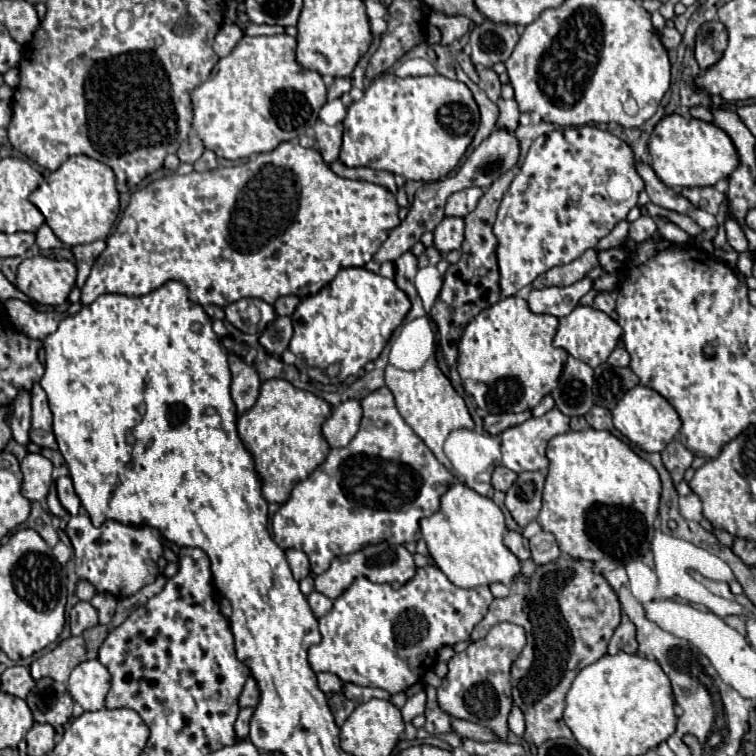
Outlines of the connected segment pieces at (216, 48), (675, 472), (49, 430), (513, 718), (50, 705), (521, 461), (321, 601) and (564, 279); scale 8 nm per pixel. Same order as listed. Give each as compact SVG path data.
M225 24L217 36L215 36L215 42L213 42L213 52L219 56L219 58L225 58L229 56L229 52L235 48L235 44L243 38L243 30L237 26L237 24Z
M673 440L667 444L667 448L661 452L661 456L663 456L663 464L669 470L673 482L679 484L683 480L685 470L693 462L693 452L687 450L679 440Z
M33 384L31 390L31 404L33 404L33 412L31 412L31 442L35 442L37 446L43 448L57 448L55 436L53 436L53 420L51 420L51 410L47 404L47 396L43 392L43 388L39 384Z
M513 706L511 714L509 714L509 730L511 730L513 734L517 734L519 738L523 736L523 730L525 730L525 722L523 722L523 714L521 714L521 710L519 710L517 706Z
M51 678L37 680L25 700L33 712L33 720L39 724L47 722L51 726L61 726L73 716L73 698L69 696L65 684Z
M557 408L549 410L545 416L541 418L529 418L519 426L507 428L501 434L501 456L503 456L503 466L507 466L513 472L525 472L525 470L539 470L539 472L547 472L549 460L545 456L547 450L547 442L557 436L569 432L569 416L561 414Z
M316 591L311 592L311 594L307 596L307 600L309 600L309 606L311 606L311 610L313 610L313 614L315 614L317 618L321 618L323 614L327 614L333 606L332 600Z
M589 250L589 252L583 252L577 260L573 260L573 264L563 264L539 275L533 281L532 286L537 289L549 286L569 286L585 278L585 274L595 266L599 266L597 252Z

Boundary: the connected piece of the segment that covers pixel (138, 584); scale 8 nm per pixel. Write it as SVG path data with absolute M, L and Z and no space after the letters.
M87 514L73 516L65 528L73 546L73 560L77 576L95 586L95 590L107 592L115 598L127 598L137 594L143 586L153 583L160 573L157 562L163 556L163 536L157 528L129 526L117 520L107 520L95 528Z

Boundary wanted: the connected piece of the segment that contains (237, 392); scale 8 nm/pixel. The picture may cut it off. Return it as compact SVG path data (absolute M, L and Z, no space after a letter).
M229 354L229 366L231 366L231 374L233 374L231 396L237 406L237 414L241 416L255 404L255 400L259 396L261 382L259 382L255 368L247 366L241 358L237 358L233 354Z

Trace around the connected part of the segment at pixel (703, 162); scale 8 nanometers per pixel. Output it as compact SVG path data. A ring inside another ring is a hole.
M671 114L665 116L653 130L649 142L649 154L653 160L653 170L669 186L715 186L717 180L729 178L737 170L739 156L737 150L721 128L709 122L695 120L691 116Z

